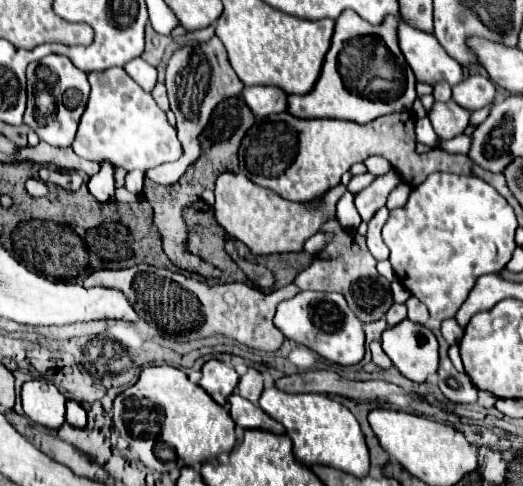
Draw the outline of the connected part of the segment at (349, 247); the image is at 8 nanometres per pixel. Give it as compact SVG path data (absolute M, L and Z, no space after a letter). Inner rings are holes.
M329 217L327 223L323 223L323 233L333 233L333 239L325 245L325 249L315 255L313 263L297 275L295 285L303 291L335 291L341 293L351 311L359 317L363 323L371 323L381 319L389 307L393 305L393 295L389 281L377 273L375 257L367 251L365 237L361 237L357 231L347 231L339 225L335 217Z

